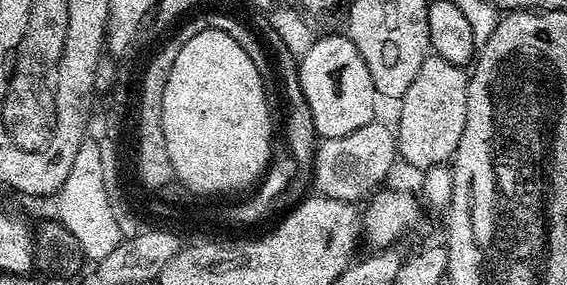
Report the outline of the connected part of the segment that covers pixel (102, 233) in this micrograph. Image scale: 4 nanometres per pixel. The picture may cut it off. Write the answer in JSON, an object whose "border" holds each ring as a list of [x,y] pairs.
{"border":[[[88,137],[84,138],[81,149],[77,149],[77,157],[69,169],[69,177],[65,177],[65,185],[61,185],[57,192],[58,222],[62,223],[65,229],[69,229],[69,233],[73,233],[80,252],[86,258],[88,255],[91,261],[109,257],[109,253],[113,253],[113,249],[117,249],[117,245],[124,238],[119,228],[121,219],[113,202],[112,192],[104,180],[103,162],[105,160],[101,158],[97,145]]]}

